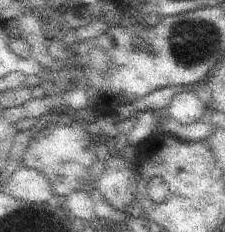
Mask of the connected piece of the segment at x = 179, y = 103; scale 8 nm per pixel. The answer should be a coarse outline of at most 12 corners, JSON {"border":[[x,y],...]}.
{"border":[[186,88],[174,95],[168,115],[181,125],[201,122],[208,108]]}

